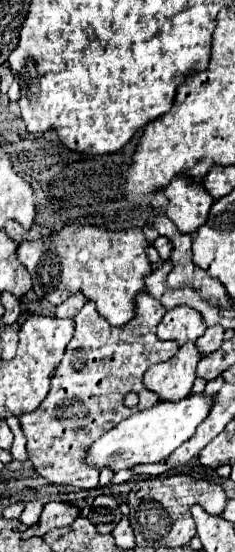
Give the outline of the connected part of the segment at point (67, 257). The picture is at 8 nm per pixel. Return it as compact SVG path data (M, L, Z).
M66 224L60 232L52 232L50 236L42 236L38 240L22 240L18 244L18 256L20 262L26 266L26 270L32 276L32 290L38 298L46 298L54 306L64 302L72 292L80 290L84 296L92 302L96 302L98 312L114 326L126 324L130 318L134 318L134 296L144 290L144 278L152 272L150 260L146 254L148 240L144 234L138 232L138 228L128 228L120 232L110 232L102 226L80 226L80 224Z

